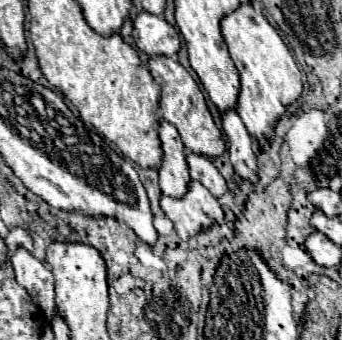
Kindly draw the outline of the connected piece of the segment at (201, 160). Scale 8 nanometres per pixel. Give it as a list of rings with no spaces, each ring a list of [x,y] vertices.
[[[190,152],[190,154],[186,156],[186,160],[188,160],[188,166],[190,166],[190,176],[192,176],[192,180],[198,180],[200,184],[204,184],[204,186],[212,192],[212,196],[220,198],[220,196],[224,196],[224,194],[228,192],[226,180],[224,180],[222,174],[216,170],[216,166],[212,164],[210,158]]]

